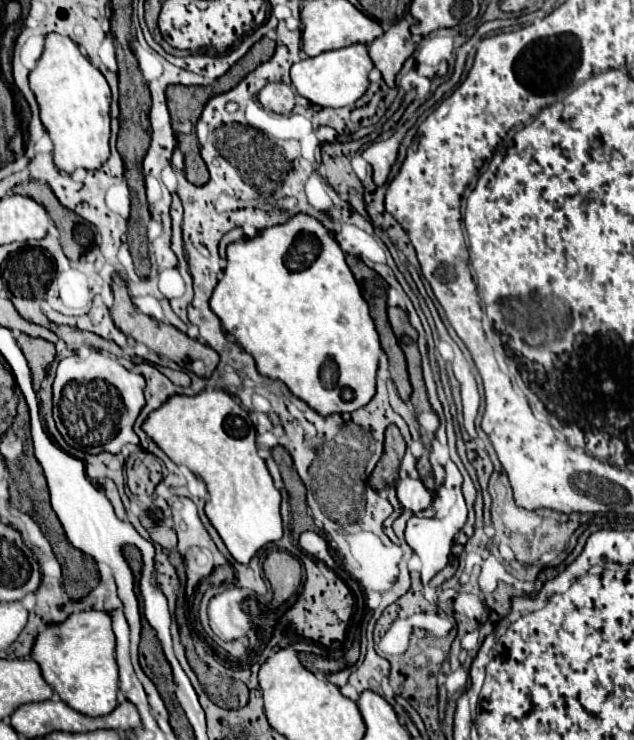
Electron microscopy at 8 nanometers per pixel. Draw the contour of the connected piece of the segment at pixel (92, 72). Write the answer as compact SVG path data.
M49 33L45 51L29 75L31 91L41 107L41 121L53 141L53 159L57 169L73 173L75 169L99 169L110 156L111 89L103 73L63 35Z

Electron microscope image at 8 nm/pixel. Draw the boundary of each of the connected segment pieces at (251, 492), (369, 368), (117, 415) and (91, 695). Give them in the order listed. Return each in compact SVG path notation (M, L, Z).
M215 389L193 397L171 395L159 409L147 415L143 431L173 463L189 467L205 481L210 495L205 515L235 561L249 563L265 543L281 539L281 495L273 487L265 461L257 455L255 427L249 413L229 393Z
M299 213L283 225L261 231L253 239L231 243L227 247L227 267L209 305L225 331L255 359L257 371L283 381L295 397L305 401L321 417L353 413L373 399L377 359L381 353L379 337L359 285L345 263L345 253L317 219Z
M99 351L89 357L65 357L59 361L57 377L53 383L53 417L63 439L87 453L119 453L123 445L139 445L139 437L133 431L133 421L139 409L145 405L143 397L145 379L133 371L127 371L113 357L105 357Z
M87 609L71 613L63 623L47 623L35 637L31 659L39 663L45 681L71 709L87 717L107 715L115 709L119 677L115 663L115 633L107 611Z

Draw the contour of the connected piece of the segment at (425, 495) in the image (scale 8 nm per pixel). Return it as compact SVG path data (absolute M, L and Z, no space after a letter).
M405 477L405 479L397 481L397 499L403 505L403 509L419 513L431 505L433 495L427 491L427 487L421 483L421 479Z

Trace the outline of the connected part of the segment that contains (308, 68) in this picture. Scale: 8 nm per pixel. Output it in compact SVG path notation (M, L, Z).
M349 45L343 49L327 51L317 57L307 57L291 67L291 81L297 93L309 99L313 105L321 107L345 107L353 105L369 87L367 73L371 71L373 63L367 55L365 45Z

